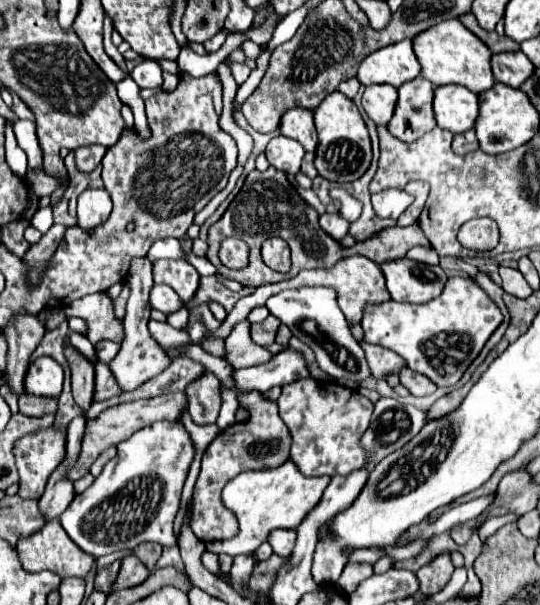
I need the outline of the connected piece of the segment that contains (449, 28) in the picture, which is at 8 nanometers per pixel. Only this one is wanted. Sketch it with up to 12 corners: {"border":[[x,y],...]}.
{"border":[[458,18],[414,38],[422,76],[480,94],[490,48]]}

